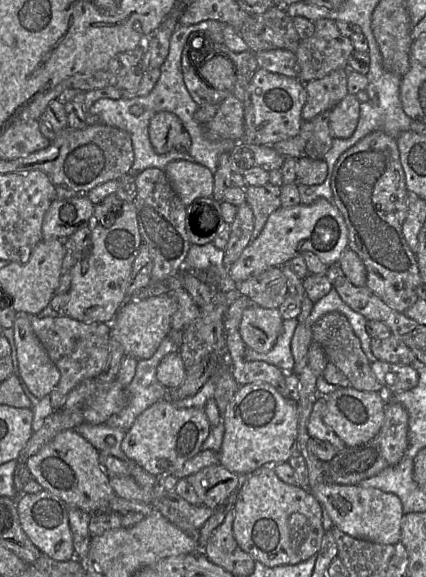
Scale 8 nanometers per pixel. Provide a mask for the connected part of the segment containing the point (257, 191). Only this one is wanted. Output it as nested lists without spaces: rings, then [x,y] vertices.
[[[275,180],[262,186],[246,186],[246,203],[251,207],[254,215],[251,240],[260,235],[270,214],[282,207],[280,191],[281,184]]]

